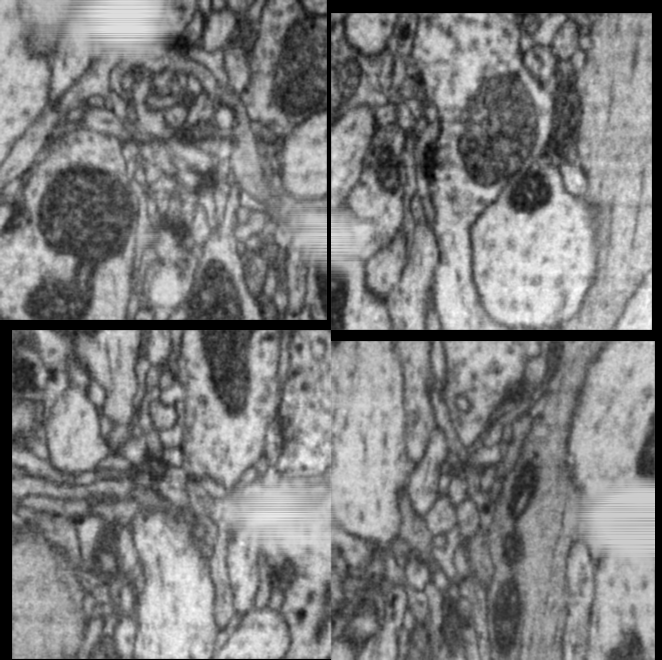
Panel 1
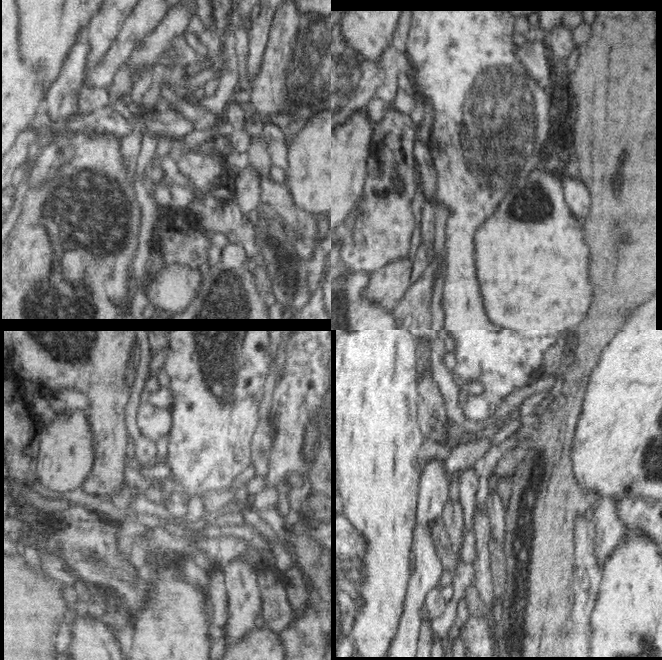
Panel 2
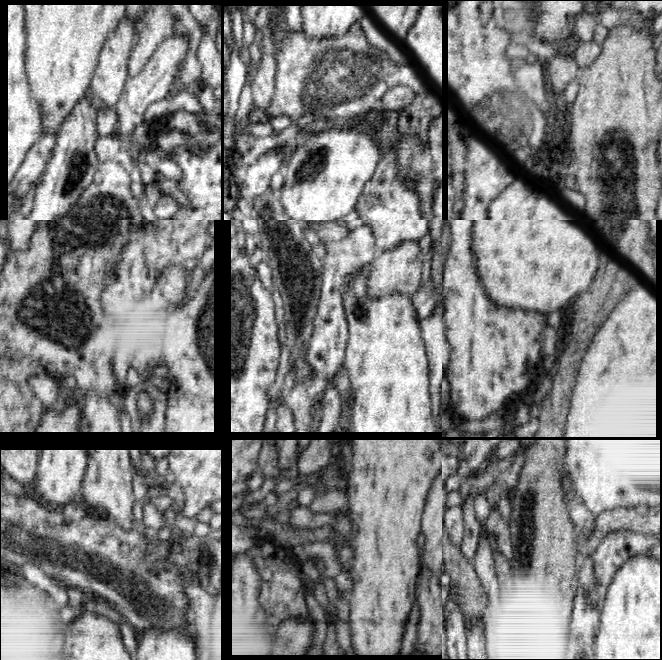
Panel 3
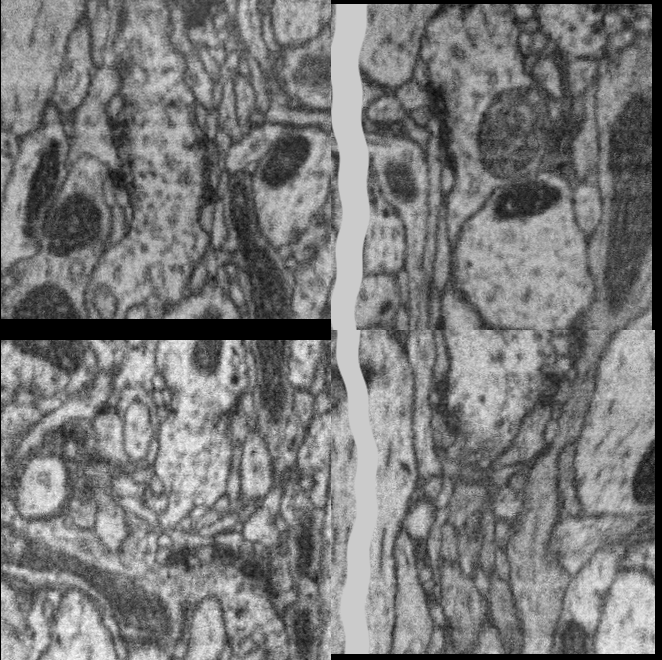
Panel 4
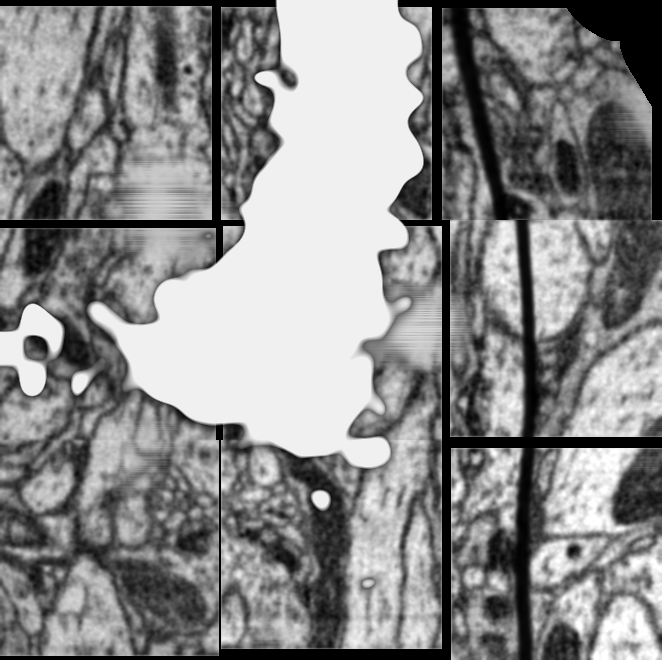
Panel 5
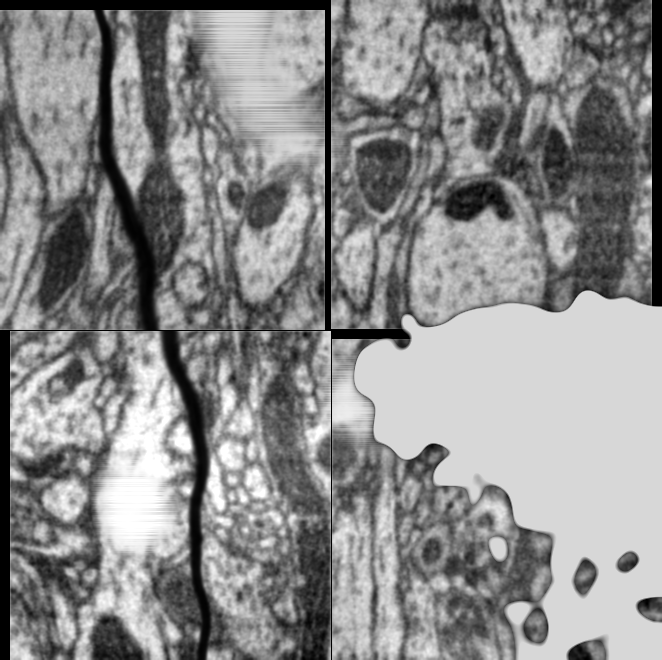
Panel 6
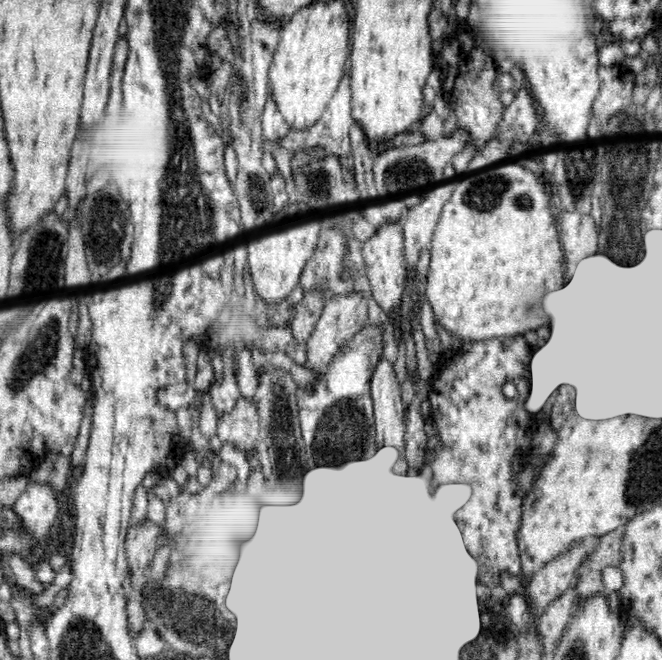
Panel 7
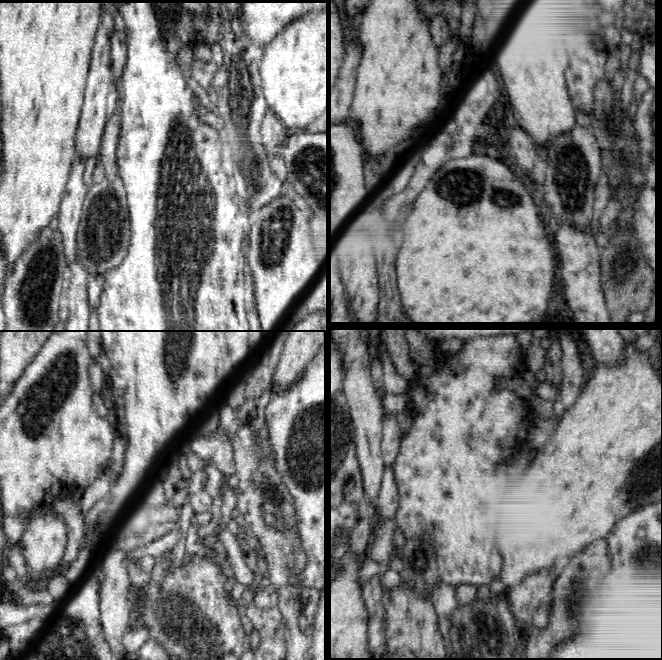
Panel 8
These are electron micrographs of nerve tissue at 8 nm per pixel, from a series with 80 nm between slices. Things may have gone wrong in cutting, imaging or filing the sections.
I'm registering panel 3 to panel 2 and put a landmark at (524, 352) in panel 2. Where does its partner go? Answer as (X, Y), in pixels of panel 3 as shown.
(518, 340)

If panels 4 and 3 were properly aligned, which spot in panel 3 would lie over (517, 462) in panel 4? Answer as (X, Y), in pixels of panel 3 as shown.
(514, 459)

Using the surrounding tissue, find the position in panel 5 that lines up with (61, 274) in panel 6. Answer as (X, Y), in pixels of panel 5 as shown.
(38, 260)

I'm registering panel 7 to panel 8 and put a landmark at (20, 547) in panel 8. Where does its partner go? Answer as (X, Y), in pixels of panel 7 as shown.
(9, 528)

